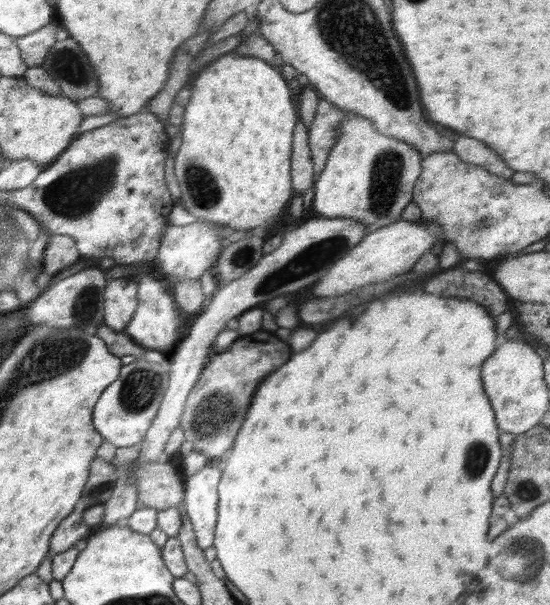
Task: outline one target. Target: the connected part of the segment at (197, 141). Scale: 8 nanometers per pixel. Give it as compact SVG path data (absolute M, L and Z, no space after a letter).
M224 54L216 58L208 67L203 68L193 77L191 83L192 93L190 99L185 105L182 123L177 127L180 128L181 142L177 143L178 153L173 161L173 170L178 185L180 186L182 205L194 215L198 220L204 220L211 224L220 224L226 229L252 230L253 232L263 233L270 231L272 225L278 221L278 214L286 205L290 204L294 193L292 180L290 179L291 157L293 150L293 131L298 120L298 113L292 103L291 92L288 88L287 80L282 76L279 68L269 64L263 59L252 56L241 56Z

